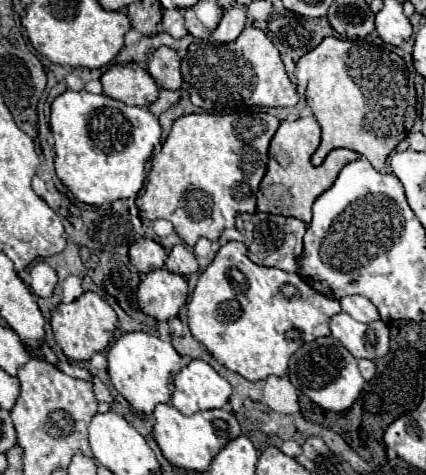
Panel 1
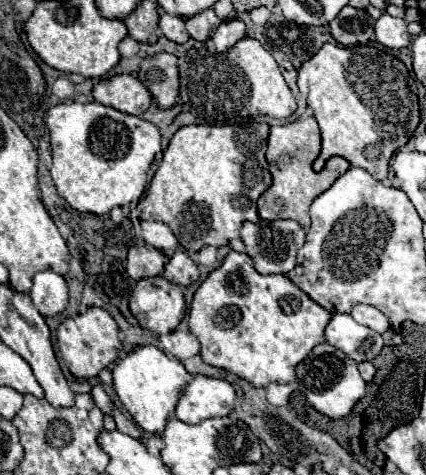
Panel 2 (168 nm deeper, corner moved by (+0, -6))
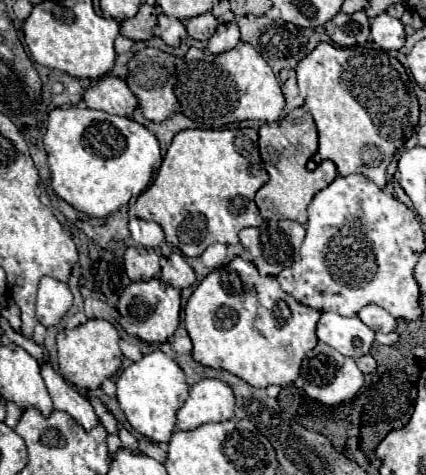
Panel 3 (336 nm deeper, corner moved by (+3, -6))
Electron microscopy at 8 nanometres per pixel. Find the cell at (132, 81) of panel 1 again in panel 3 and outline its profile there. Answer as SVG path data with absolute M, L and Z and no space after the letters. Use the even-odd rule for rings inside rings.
M103 77L95 81L91 87L87 87L83 101L89 109L99 109L123 117L129 117L137 107L135 95L119 77Z

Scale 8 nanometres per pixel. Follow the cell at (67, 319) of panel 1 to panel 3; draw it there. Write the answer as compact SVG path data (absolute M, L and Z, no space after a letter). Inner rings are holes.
M89 319L87 323L65 329L57 335L57 349L59 349L59 369L67 383L79 389L97 389L105 379L111 379L123 361L119 349L119 335L117 329L105 319Z

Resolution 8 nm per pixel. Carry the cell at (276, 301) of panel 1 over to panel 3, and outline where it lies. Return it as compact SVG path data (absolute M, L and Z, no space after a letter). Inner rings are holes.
M235 257L229 265L221 269L213 271L197 285L185 307L185 329L193 341L191 351L193 359L213 369L225 369L253 387L267 387L267 385L285 387L292 384L299 377L301 361L317 345L315 325L321 313L297 303L291 295L281 291L279 281L275 277L261 277L251 261Z

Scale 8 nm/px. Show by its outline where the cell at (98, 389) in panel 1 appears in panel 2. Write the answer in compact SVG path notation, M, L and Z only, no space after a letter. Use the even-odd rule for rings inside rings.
M112 407L112 417L114 417L114 421L116 421L116 427L118 427L122 433L126 433L126 435L130 435L130 437L134 437L134 439L140 439L140 429L138 429L130 419L126 419L116 407Z

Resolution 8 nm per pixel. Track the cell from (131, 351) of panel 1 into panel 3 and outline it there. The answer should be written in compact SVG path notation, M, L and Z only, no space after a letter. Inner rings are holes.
M153 351L153 353L145 355L141 361L131 363L117 379L117 401L119 401L127 421L131 423L131 427L137 433L141 433L143 437L147 437L149 441L155 441L155 443L169 443L169 439L175 431L175 413L181 409L181 405L185 403L187 397L189 397L189 385L185 381L185 373L163 351Z

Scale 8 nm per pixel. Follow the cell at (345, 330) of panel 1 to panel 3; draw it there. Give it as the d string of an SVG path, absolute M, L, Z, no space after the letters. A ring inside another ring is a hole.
M325 311L317 323L319 341L335 347L347 357L361 357L369 353L375 333L359 317L341 317Z

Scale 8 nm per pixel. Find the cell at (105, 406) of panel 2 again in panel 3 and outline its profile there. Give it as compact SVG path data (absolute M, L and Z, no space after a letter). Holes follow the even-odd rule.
M119 425L119 439L121 439L121 447L123 449L129 449L129 451L137 451L139 455L141 455L141 449L139 449L139 443L137 443L137 439L123 427L123 425Z

